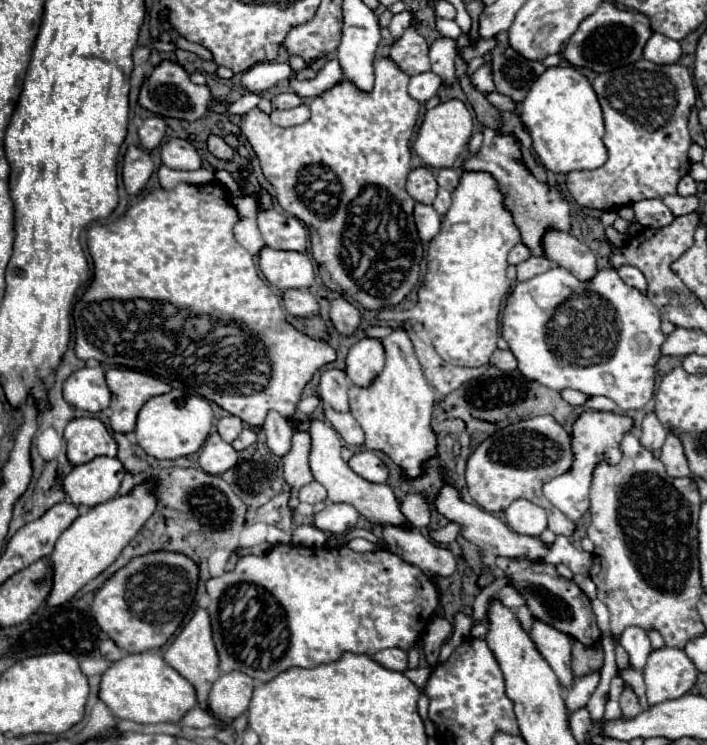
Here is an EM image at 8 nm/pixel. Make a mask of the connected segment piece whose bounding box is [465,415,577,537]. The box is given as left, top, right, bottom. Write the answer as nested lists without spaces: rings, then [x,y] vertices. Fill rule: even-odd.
[[[539,415],[539,417],[531,417],[531,419],[525,419],[525,421],[519,421],[519,423],[511,423],[507,425],[505,429],[499,429],[495,431],[493,435],[489,435],[477,449],[475,453],[469,457],[467,461],[467,487],[469,487],[469,495],[473,497],[473,501],[483,507],[485,511],[491,511],[491,513],[499,513],[499,511],[505,511],[515,499],[527,499],[539,507],[543,507],[547,511],[547,517],[549,517],[549,529],[555,533],[555,535],[565,535],[565,537],[571,537],[577,529],[577,523],[567,519],[557,507],[553,507],[545,495],[541,493],[541,487],[551,481],[553,477],[557,475],[563,475],[571,469],[573,465],[573,449],[571,449],[571,435],[563,429],[563,425],[559,425],[553,417],[549,415]]]

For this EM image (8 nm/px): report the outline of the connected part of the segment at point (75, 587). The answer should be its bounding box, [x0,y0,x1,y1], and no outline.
[45,483,155,607]

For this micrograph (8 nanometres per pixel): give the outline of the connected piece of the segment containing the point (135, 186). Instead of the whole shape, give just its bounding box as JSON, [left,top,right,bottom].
[123,145,153,195]

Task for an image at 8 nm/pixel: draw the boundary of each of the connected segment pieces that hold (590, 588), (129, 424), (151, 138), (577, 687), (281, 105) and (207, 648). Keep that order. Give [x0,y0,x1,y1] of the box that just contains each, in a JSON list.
[[573,575,595,597],[107,369,171,433],[139,117,165,151],[565,671,601,713],[275,93,303,109],[165,609,221,705]]

